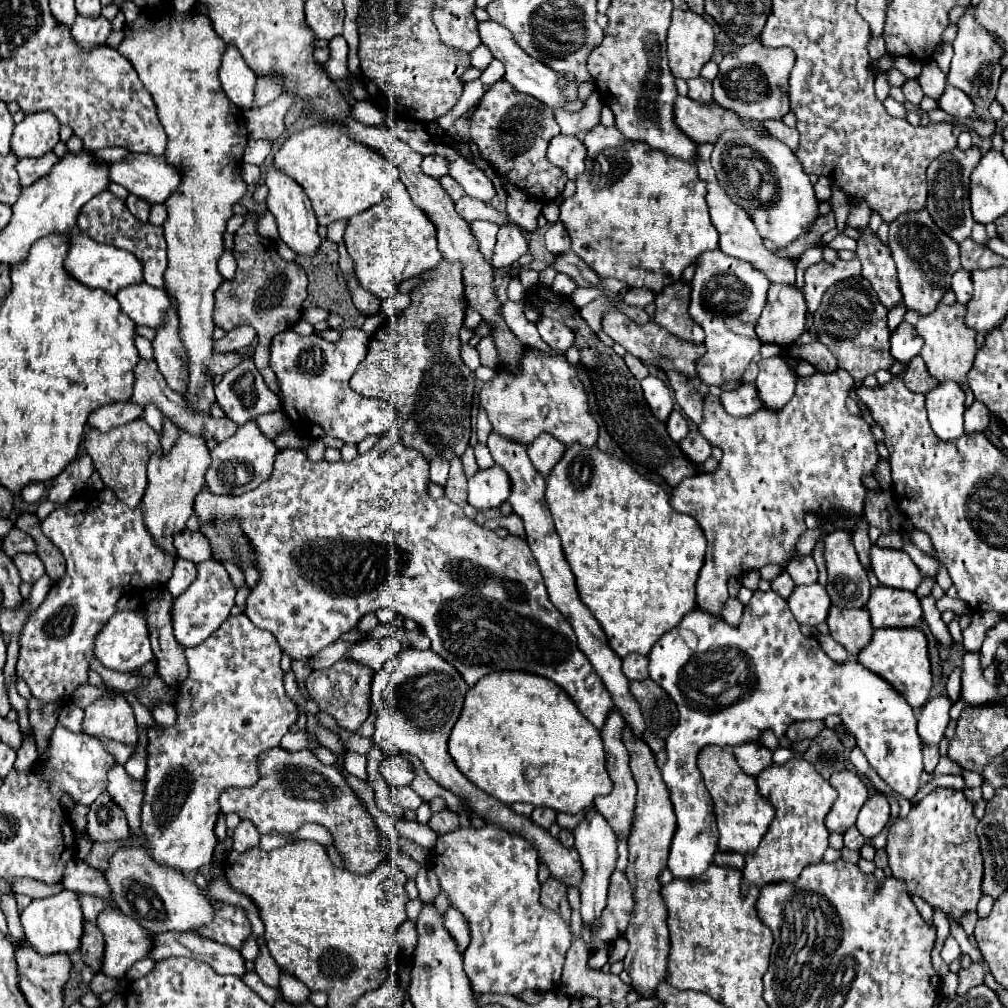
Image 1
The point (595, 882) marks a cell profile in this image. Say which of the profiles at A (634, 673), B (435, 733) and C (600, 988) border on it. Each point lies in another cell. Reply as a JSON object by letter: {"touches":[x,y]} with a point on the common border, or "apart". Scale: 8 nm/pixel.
{"A":"apart","B":{"touches":[581,864]},"C":{"touches":[582,920]}}

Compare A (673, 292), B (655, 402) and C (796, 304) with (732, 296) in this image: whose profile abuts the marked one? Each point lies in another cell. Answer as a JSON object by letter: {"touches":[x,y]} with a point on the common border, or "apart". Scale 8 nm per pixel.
{"A":{"touches":[692,316]},"B":"apart","C":{"touches":[760,314]}}

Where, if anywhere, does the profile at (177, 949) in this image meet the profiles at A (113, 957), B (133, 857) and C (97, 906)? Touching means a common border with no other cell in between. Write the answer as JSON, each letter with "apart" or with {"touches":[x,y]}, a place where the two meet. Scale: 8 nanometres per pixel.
{"A":{"touches":[152,946]},"B":{"touches":[175,932]},"C":"apart"}

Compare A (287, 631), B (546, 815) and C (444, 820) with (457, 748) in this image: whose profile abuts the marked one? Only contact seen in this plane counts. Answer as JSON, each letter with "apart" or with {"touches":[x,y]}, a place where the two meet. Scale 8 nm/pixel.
{"A":{"touches":[548,679]},"B":{"touches":[547,807]},"C":"apart"}

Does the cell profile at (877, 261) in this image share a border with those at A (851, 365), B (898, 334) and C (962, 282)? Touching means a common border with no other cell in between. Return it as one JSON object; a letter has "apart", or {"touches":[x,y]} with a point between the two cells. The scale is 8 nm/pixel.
{"A":{"touches":[875,291]},"B":"apart","C":"apart"}

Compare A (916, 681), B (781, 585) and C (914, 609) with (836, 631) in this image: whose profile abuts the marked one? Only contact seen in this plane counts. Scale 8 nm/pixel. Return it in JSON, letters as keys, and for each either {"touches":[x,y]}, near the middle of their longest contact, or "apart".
{"A":{"touches":[867,645]},"B":"apart","C":{"touches":[870,618]}}

